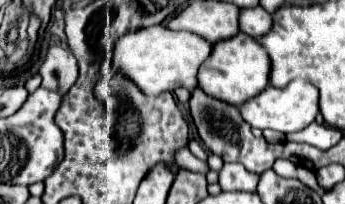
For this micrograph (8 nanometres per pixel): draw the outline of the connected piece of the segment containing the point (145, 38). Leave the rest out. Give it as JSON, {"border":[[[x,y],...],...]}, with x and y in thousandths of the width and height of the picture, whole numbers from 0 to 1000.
{"border":[[[472,118],[368,157],[322,216],[322,255],[290,324],[287,392],[272,422],[272,461],[290,490],[293,431],[310,431],[333,373],[357,373],[391,402],[391,422],[426,471],[461,471],[467,451],[496,451],[519,422],[559,441],[571,402],[565,382],[571,343],[612,265],[612,235],[617,216],[583,196],[583,176],[554,157],[501,157]]]}

